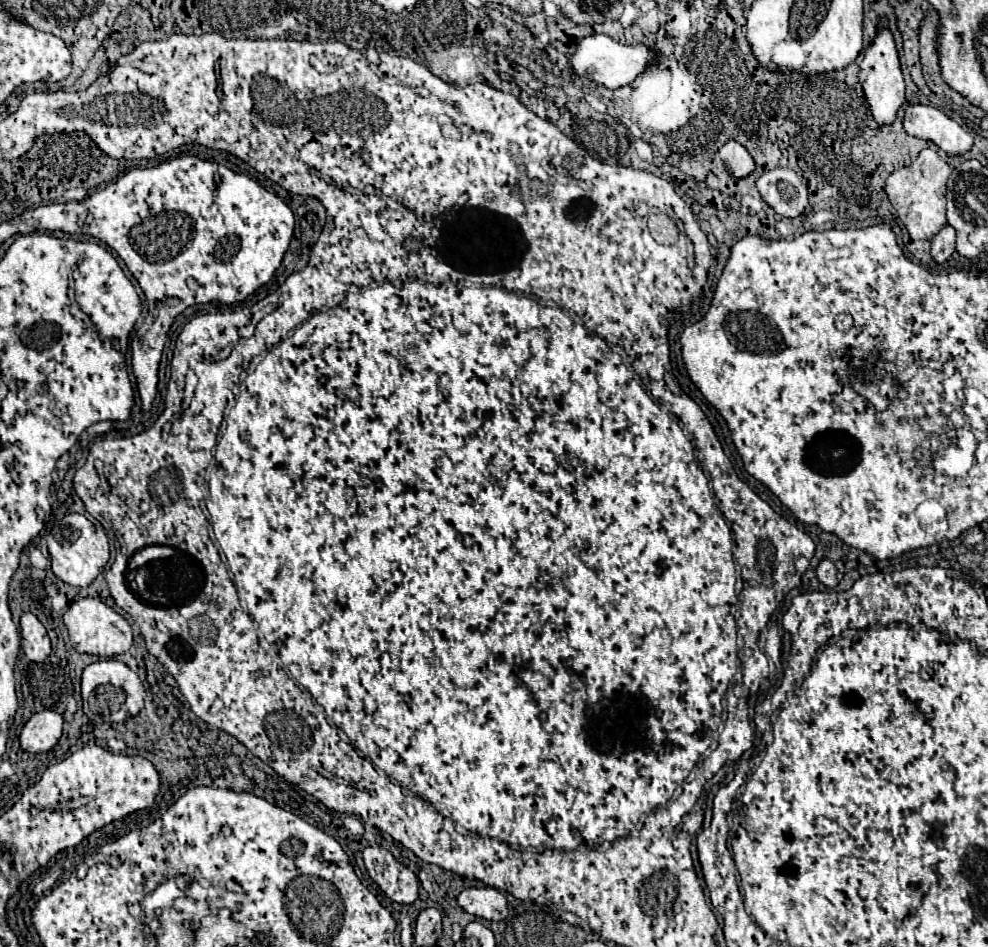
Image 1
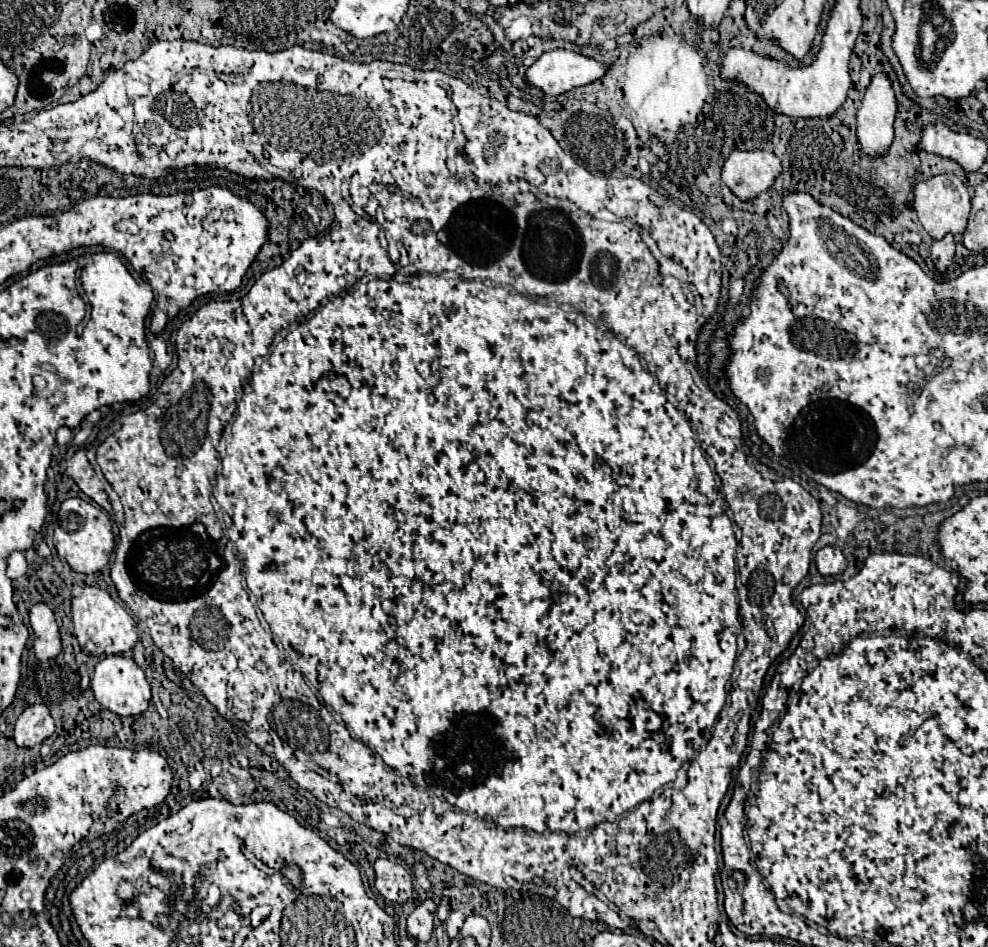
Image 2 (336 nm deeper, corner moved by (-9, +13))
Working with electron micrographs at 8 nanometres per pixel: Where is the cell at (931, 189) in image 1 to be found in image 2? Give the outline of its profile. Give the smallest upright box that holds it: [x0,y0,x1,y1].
[913,174,971,240]

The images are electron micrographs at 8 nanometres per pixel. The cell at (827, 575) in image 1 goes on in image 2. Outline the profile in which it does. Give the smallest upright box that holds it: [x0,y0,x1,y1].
[815,546,847,576]

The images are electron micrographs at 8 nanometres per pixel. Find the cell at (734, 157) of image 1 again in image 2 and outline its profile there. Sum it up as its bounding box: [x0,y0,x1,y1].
[721,150,781,200]

